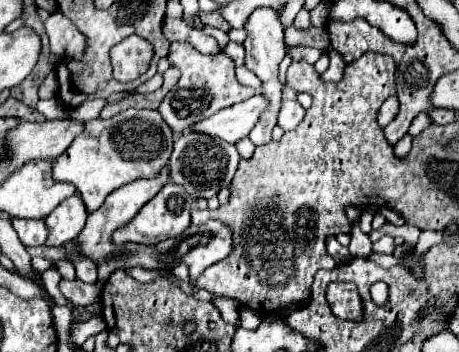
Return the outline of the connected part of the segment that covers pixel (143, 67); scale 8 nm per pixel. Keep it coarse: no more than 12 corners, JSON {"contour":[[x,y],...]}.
{"contour":[[131,35],[111,49],[113,77],[133,81],[151,63],[153,47]]}

